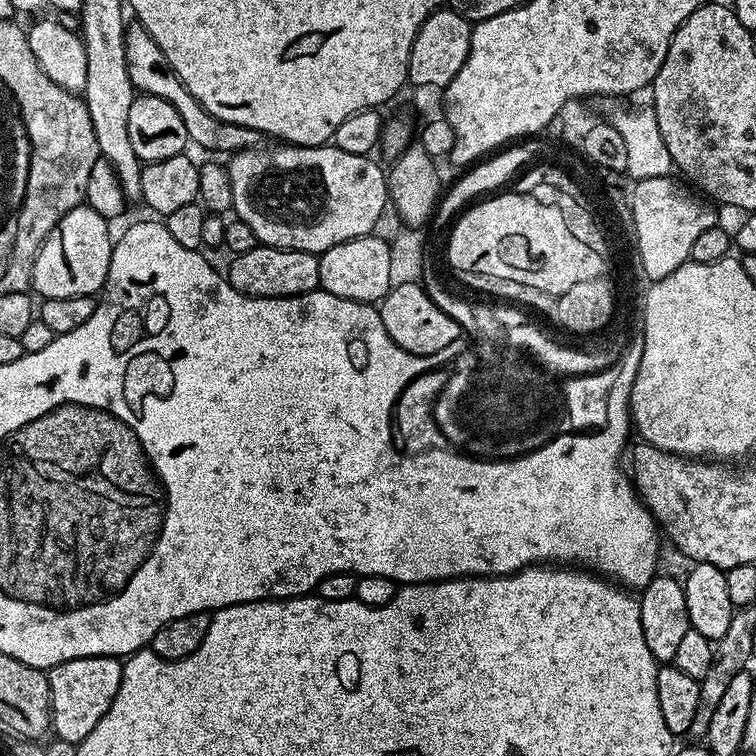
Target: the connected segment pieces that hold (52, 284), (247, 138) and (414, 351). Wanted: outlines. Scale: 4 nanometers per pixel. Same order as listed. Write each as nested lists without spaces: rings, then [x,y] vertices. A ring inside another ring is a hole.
[[[87,206],[70,210],[70,214],[50,230],[34,258],[31,291],[46,300],[96,296],[108,282],[110,258],[114,251],[114,232],[108,228],[111,228],[109,221],[98,214],[98,210]]]
[[[139,22],[129,23],[125,27],[124,46],[126,48],[126,74],[130,74],[133,88],[137,93],[162,98],[162,102],[170,102],[170,106],[174,106],[174,110],[178,110],[182,123],[186,125],[188,139],[193,145],[197,144],[198,147],[205,148],[208,152],[235,154],[244,152],[248,148],[261,147],[265,143],[266,137],[263,132],[214,118],[214,114],[210,114],[210,110],[206,110],[202,106],[202,102],[198,102],[198,98],[194,98],[194,94],[190,94],[190,90],[186,90],[182,78],[178,78],[174,66],[170,66],[166,54],[162,54],[162,46],[158,46],[158,42],[154,42],[154,38],[150,38],[148,31]]]
[[[420,282],[391,288],[387,296],[379,301],[378,309],[382,326],[386,326],[388,339],[411,356],[435,358],[449,351],[459,341],[456,339],[462,336],[460,324],[437,306]]]

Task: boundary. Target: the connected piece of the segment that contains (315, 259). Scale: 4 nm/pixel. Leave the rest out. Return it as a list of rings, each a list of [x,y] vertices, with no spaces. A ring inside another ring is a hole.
[[[258,246],[232,256],[226,279],[236,292],[253,298],[291,298],[320,288],[320,258],[315,252]]]

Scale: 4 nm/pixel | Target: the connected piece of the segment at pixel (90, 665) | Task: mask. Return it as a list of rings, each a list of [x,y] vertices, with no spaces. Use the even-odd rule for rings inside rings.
[[[83,656],[67,660],[47,669],[52,695],[51,731],[56,731],[60,740],[69,746],[75,746],[98,726],[102,714],[110,710],[110,702],[114,702],[114,694],[118,694],[118,686],[122,682],[122,664],[115,656]]]

